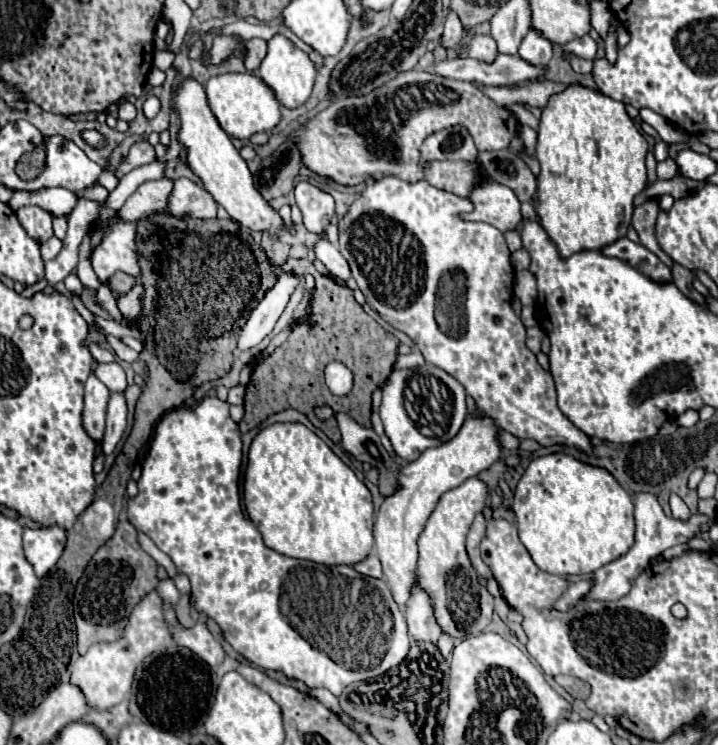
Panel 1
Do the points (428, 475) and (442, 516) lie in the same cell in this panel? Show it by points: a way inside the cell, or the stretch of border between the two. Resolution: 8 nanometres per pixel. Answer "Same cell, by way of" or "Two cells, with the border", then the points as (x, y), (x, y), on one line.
Two cells, with the border (418, 548), (418, 538), (422, 530), (424, 530), (426, 520), (434, 511), (442, 494), (445, 494), (448, 490), (453, 490), (468, 478), (471, 478)

